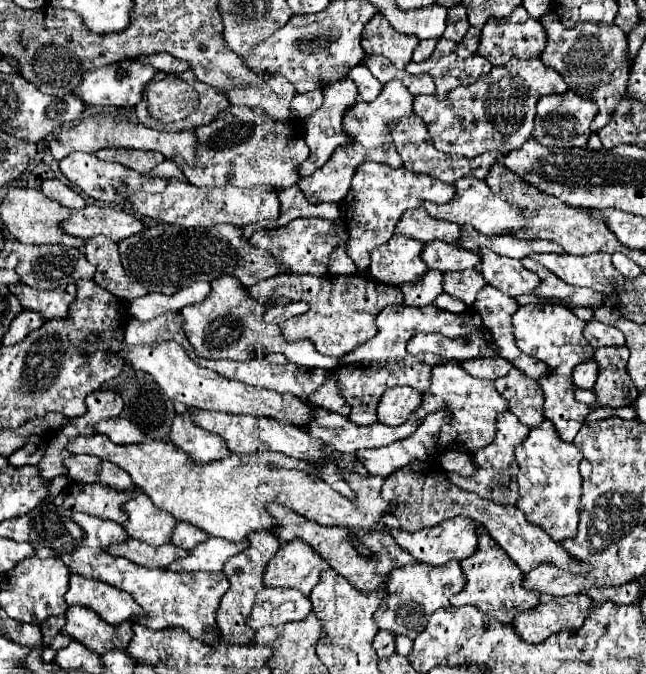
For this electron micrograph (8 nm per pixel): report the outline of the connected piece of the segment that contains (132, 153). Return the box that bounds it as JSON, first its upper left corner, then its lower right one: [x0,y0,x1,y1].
[95,148,165,174]

